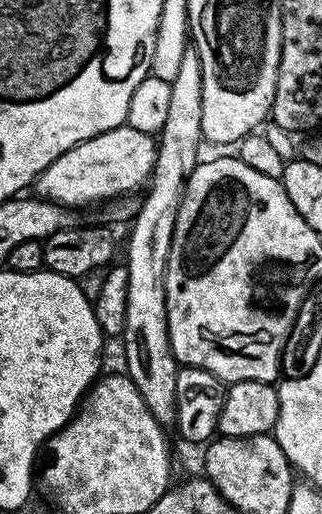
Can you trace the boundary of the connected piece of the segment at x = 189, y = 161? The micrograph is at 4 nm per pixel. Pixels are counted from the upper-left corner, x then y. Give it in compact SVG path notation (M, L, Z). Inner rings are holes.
M190 44L183 52L179 73L171 82L171 104L157 142L157 159L144 191L145 199L140 199L137 214L128 227L129 247L123 258L127 268L127 324L123 335L127 373L135 388L139 388L139 396L143 396L147 408L151 408L151 416L155 416L163 428L172 427L177 420L175 380L179 369L177 357L169 343L165 291L167 260L187 180L199 165L197 145L203 142L202 124L203 68L197 47Z

